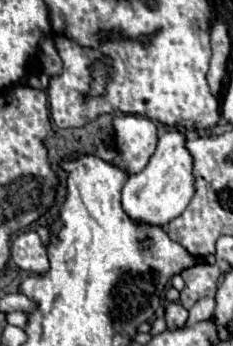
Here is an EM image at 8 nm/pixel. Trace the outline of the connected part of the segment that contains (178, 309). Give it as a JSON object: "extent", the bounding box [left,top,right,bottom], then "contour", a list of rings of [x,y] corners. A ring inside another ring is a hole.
{"extent":[166,303,188,329],"contour":[[[168,303],[168,307],[166,307],[168,329],[184,327],[186,321],[188,321],[188,309],[184,309],[180,303]]]}

